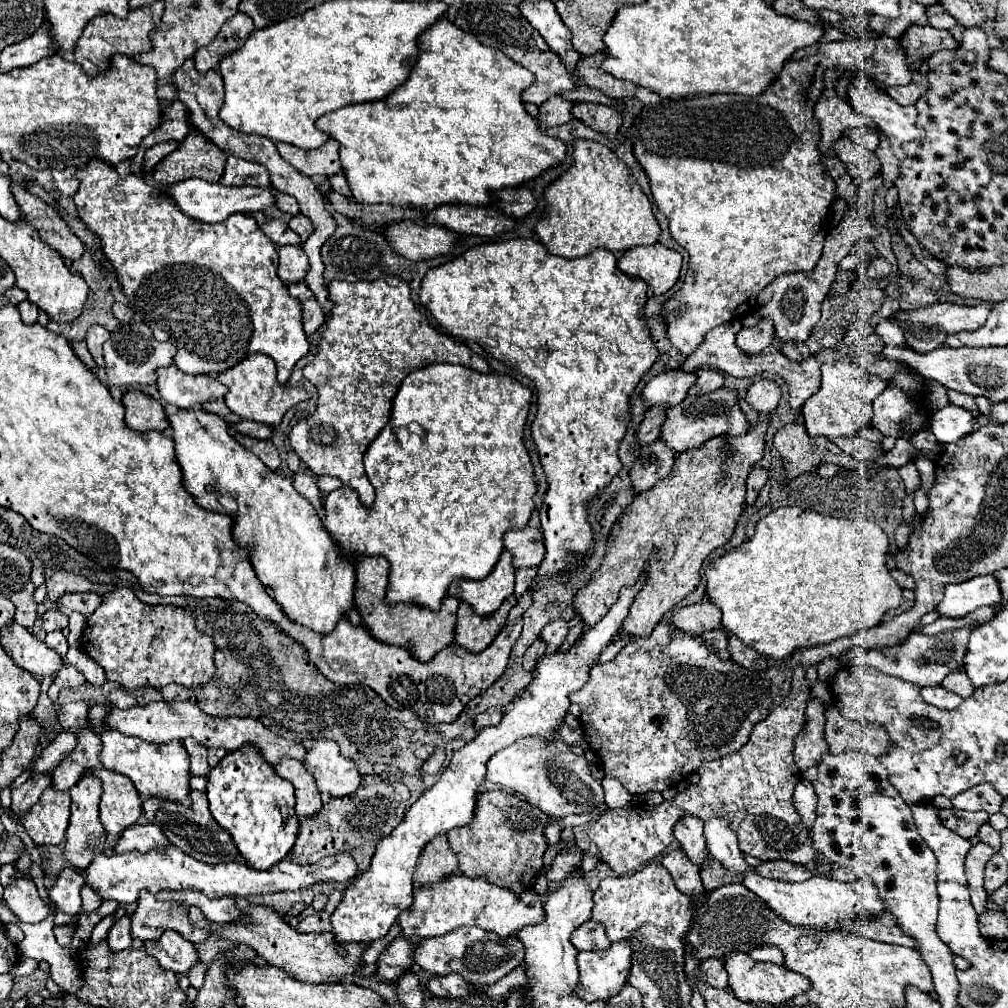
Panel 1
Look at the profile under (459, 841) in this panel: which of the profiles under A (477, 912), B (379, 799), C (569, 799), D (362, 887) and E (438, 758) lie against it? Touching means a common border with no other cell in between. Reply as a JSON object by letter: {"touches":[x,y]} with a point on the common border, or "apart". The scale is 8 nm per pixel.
{"A":{"touches":[493,883]},"B":"apart","C":{"touches":[533,804]},"D":{"touches":[473,816]},"E":"apart"}

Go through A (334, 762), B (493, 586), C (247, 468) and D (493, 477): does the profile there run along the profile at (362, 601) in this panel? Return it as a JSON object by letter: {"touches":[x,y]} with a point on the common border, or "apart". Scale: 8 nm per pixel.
{"A":"apart","B":{"touches":[453,596]},"C":{"touches":[354,582]},"D":{"touches":[388,584]}}

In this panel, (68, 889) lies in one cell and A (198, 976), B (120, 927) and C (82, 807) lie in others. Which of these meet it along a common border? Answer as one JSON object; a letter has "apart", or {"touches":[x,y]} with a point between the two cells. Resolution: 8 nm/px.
{"A":"apart","B":"apart","C":{"touches":[76,870]}}

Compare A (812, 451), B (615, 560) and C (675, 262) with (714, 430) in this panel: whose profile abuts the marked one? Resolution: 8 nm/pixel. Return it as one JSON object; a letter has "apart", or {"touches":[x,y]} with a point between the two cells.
{"A":"apart","B":{"touches":[712,438]},"C":"apart"}

